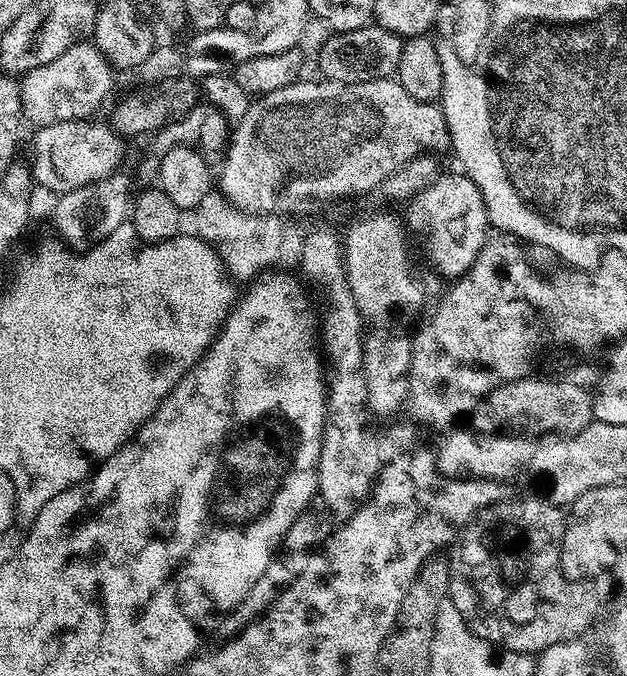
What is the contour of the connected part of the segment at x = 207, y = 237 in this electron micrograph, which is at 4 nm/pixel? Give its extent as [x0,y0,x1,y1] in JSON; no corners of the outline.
[194,190,284,283]

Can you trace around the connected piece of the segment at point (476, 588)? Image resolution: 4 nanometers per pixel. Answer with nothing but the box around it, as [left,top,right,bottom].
[447,496,600,654]

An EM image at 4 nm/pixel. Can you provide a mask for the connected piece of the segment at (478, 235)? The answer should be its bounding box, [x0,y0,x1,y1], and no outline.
[406,174,490,278]

